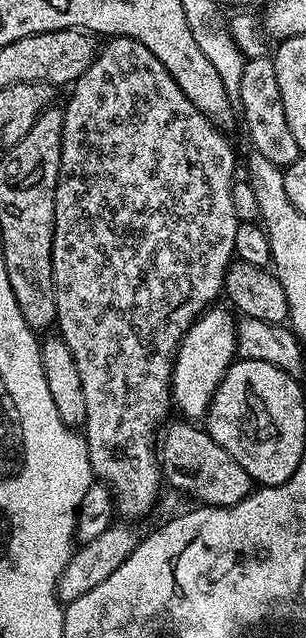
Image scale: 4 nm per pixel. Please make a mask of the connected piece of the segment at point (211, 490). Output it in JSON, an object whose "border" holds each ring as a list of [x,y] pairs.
{"border":[[[169,422],[160,439],[159,462],[163,476],[170,484],[200,499],[205,505],[230,506],[243,501],[254,489],[254,480],[247,475],[226,448],[220,447],[203,428],[196,428],[192,423]]]}

